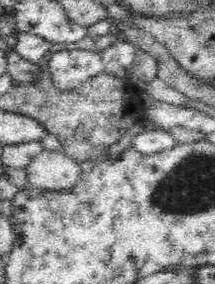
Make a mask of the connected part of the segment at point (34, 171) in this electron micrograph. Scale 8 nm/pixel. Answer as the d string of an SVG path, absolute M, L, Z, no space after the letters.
M45 149L29 165L26 172L30 186L40 190L68 191L81 179L81 165L71 156L57 150Z

